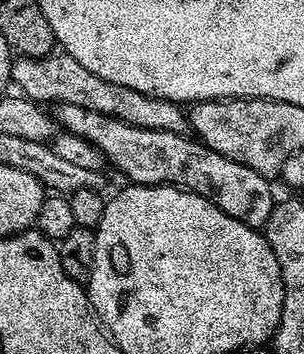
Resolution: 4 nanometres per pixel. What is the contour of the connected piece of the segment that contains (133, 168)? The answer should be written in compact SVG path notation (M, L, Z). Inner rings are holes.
M59 104L55 107L54 117L67 133L90 140L94 148L104 153L105 163L113 166L120 174L128 177L129 183L138 186L179 186L189 190L214 204L226 216L242 220L250 228L263 231L270 220L274 205L272 186L265 175L238 164L206 148L203 142L188 134L162 132L154 128L134 128L114 116L102 116L102 112L90 112L90 108L78 108L78 104Z

